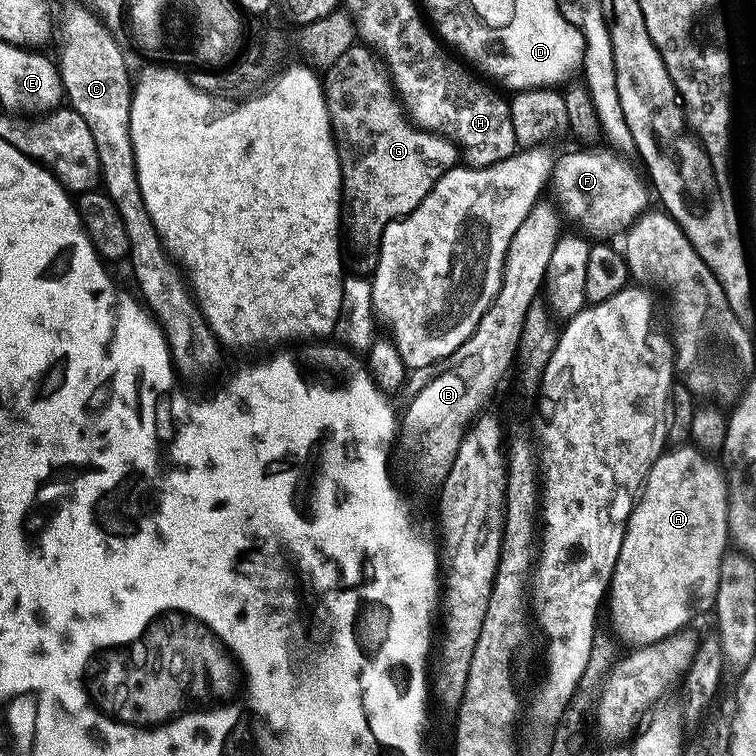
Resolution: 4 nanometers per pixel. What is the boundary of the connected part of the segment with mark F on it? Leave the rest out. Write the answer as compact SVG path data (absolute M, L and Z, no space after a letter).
M564 152L555 157L550 173L550 188L552 184L559 215L577 224L585 237L596 242L612 238L608 236L614 235L618 228L627 229L649 207L650 192L645 181L639 175L636 177L627 168L629 165L616 156L610 152Z

